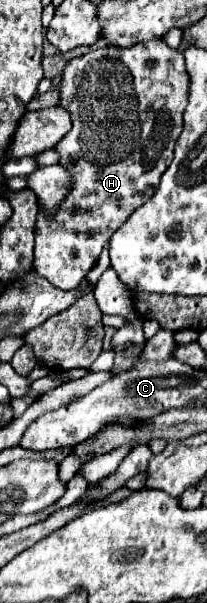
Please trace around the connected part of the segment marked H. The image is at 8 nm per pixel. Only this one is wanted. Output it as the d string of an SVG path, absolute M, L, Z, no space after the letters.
M155 38L149 42L139 42L131 48L115 48L115 46L101 46L95 50L89 50L87 54L73 58L67 62L65 70L63 70L63 78L59 84L59 104L61 108L65 108L71 114L71 130L51 148L59 154L59 166L63 166L69 176L71 176L71 188L65 196L65 200L61 200L59 208L47 216L43 208L39 208L37 212L37 226L35 226L35 270L47 278L53 286L61 288L61 290L73 290L85 276L87 272L97 264L99 254L103 250L103 246L107 244L107 240L111 238L111 234L139 208L143 206L153 194L155 188L159 186L159 176L163 176L163 172L167 170L167 164L171 164L171 152L175 148L175 140L179 138L181 130L183 130L183 112L187 108L187 100L189 100L189 86L191 86L191 78L187 76L187 68L183 64L183 52L179 48L169 48L167 42L163 38Z

